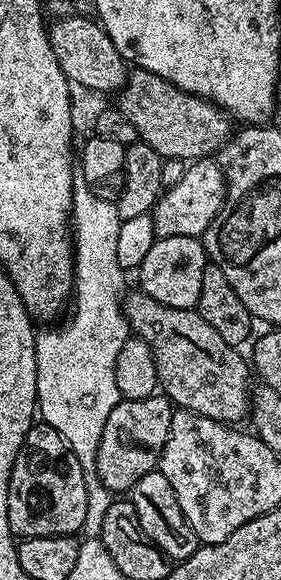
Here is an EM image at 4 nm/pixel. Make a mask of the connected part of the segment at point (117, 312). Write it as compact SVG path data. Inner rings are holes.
M78 179L74 183L70 215L74 247L72 308L70 318L68 313L59 329L43 328L46 330L34 338L37 412L45 425L56 430L60 439L68 443L82 470L90 475L96 467L96 451L100 447L100 435L104 435L104 423L108 423L112 407L120 400L116 387L116 355L120 355L120 347L132 336L132 330L122 313L127 286L122 278L124 270L116 257L116 239L123 223L117 204L98 197L85 181Z

